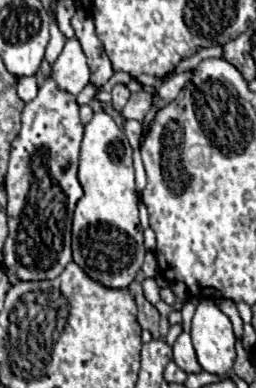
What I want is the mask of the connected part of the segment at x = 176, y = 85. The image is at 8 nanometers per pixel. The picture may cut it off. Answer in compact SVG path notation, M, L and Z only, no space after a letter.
M188 70L188 72L182 72L182 74L176 74L176 76L172 76L172 78L158 90L158 94L160 94L158 108L166 106L166 102L170 102L170 100L174 100L174 98L178 96L178 92L182 90L182 86L188 82L188 76L190 76L190 70Z

